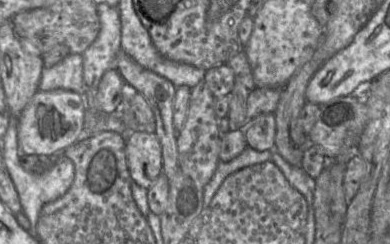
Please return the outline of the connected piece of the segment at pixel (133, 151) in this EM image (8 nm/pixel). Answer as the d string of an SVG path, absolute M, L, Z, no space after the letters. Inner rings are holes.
M136 131L126 137L125 153L130 177L148 190L163 173L161 144L153 132Z

